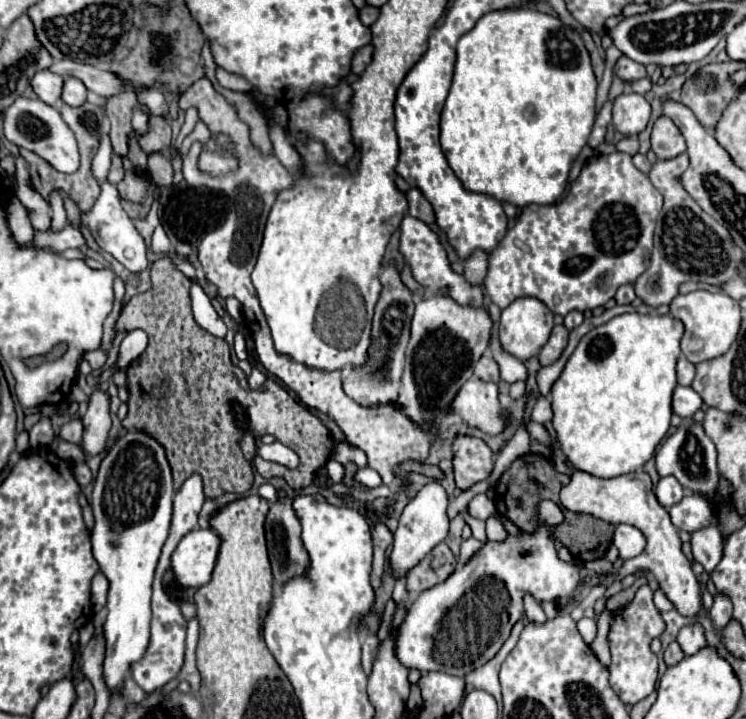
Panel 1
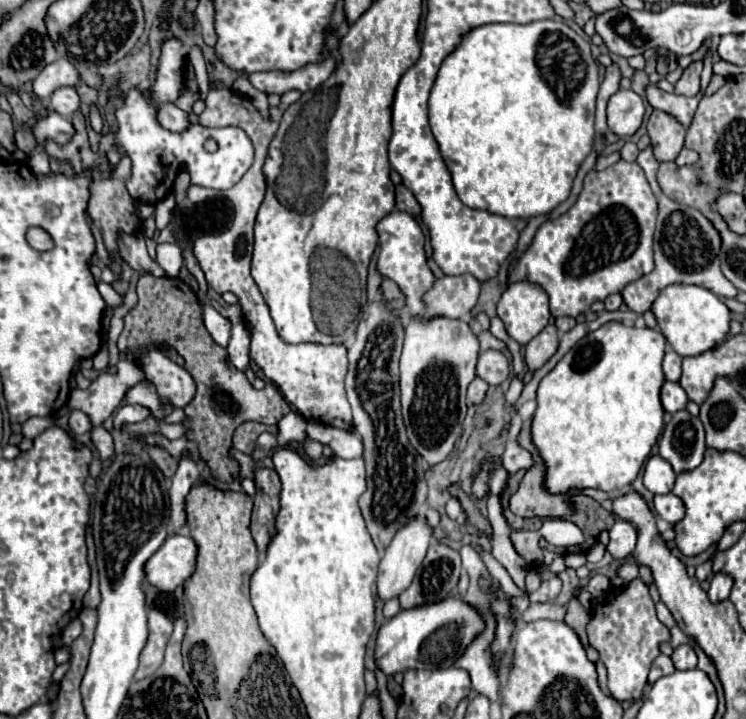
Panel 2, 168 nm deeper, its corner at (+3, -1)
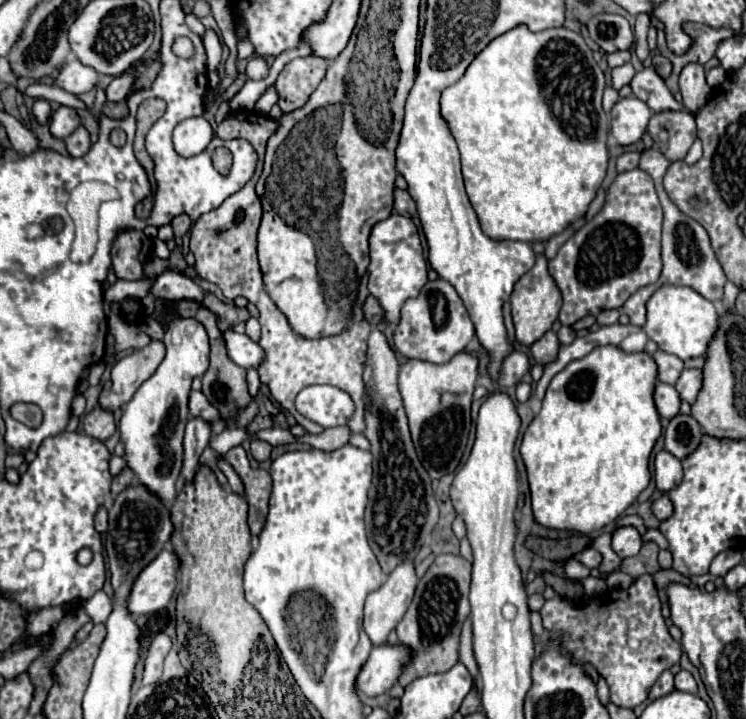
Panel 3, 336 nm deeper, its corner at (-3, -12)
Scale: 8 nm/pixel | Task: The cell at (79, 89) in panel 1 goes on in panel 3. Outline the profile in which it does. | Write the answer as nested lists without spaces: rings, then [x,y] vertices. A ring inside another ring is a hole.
[[[60,106],[52,118],[50,118],[50,134],[54,138],[66,138],[70,136],[76,128],[80,126],[80,120],[78,120],[78,114],[74,108],[68,108],[68,106]]]

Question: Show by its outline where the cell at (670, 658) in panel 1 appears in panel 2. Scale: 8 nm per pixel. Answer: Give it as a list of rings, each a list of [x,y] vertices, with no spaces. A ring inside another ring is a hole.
[[[660,653],[660,655],[654,659],[654,663],[652,663],[648,683],[652,685],[656,679],[660,679],[660,677],[664,677],[664,675],[668,675],[668,673],[674,673],[674,671],[676,671],[676,669],[674,669],[672,659],[670,659],[668,655],[662,655],[662,653]]]

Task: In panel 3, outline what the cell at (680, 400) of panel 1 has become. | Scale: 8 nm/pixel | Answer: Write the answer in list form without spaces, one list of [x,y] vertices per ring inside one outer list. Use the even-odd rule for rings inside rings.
[[[656,382],[654,386],[654,404],[662,418],[674,418],[680,412],[680,396],[674,386]]]

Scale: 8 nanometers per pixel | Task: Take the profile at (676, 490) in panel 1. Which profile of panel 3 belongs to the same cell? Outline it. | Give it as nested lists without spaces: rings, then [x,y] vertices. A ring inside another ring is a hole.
[[[660,450],[656,454],[654,480],[656,480],[656,488],[660,492],[668,492],[670,488],[676,488],[682,482],[682,464],[672,452]]]

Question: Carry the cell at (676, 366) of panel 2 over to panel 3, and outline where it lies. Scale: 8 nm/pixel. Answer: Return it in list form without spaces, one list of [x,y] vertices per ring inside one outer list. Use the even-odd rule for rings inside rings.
[[[656,350],[652,354],[656,366],[658,366],[658,380],[660,382],[666,382],[666,384],[676,384],[680,372],[684,370],[684,364],[682,360],[678,360],[678,356],[672,356],[672,354],[666,354],[662,350]]]

